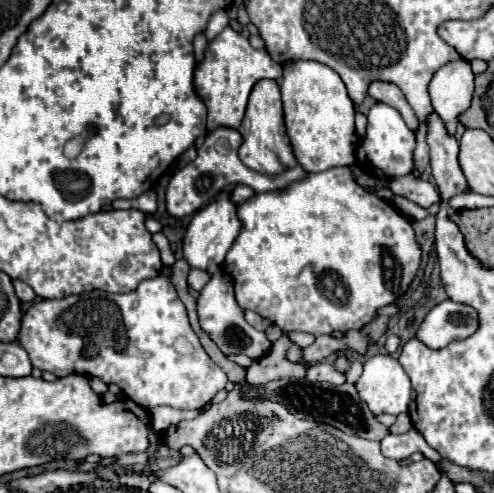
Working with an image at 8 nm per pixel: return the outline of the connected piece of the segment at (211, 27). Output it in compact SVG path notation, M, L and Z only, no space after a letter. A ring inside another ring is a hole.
M216 11L216 13L212 13L212 17L210 17L210 21L208 21L208 25L206 25L206 39L210 41L210 39L214 39L224 27L228 25L228 15L226 15L226 11Z

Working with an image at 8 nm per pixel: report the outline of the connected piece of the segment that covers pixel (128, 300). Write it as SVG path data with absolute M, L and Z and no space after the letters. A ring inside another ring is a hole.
M158 275L158 277L152 277L152 279L146 279L142 281L134 291L130 293L104 293L104 291L86 291L86 293L80 293L80 295L68 295L64 299L42 299L42 301L36 301L30 305L28 311L24 311L22 315L22 323L20 323L20 333L18 333L18 339L16 343L26 349L26 353L30 355L30 361L34 367L38 367L40 371L50 371L54 373L56 377L68 377L68 375L90 375L90 377L98 377L102 379L104 383L116 383L124 395L128 399L132 399L136 405L144 407L144 409L154 409L158 405L170 405L174 409L200 409L204 407L206 403L210 403L214 399L214 395L218 391L224 389L224 385L228 383L228 377L224 375L224 371L208 357L208 353L204 351L204 347L200 345L200 339L198 335L194 333L194 329L190 327L190 321L188 321L188 313L186 313L186 307L184 303L180 301L174 285L170 283L170 279L166 279L164 275Z

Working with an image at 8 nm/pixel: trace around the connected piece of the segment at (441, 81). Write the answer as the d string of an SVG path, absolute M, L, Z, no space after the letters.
M464 59L450 61L440 67L430 81L430 97L434 111L444 119L448 133L454 135L458 115L470 107L474 93L474 73Z

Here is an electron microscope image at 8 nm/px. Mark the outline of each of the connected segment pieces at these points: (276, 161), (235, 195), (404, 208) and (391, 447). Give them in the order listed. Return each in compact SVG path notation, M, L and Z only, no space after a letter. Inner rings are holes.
M272 79L256 81L256 87L252 87L248 107L246 107L246 113L244 113L244 119L238 127L238 131L244 137L244 143L238 149L238 157L248 169L264 173L264 175L278 175L278 173L298 165L296 157L292 153L290 141L286 137L280 87L276 81L272 81Z
M236 185L232 191L230 191L230 199L232 203L244 203L246 199L250 199L254 195L254 191L246 185Z
M400 195L393 196L392 204L406 218L410 220L415 219L416 221L424 219L429 215L435 215L440 208L440 202L435 203L429 208L422 208Z
M414 427L404 435L386 437L386 441L382 441L382 453L396 461L400 461L402 457L410 457L414 451L424 453L430 461L440 465L440 455L422 439L422 435Z

